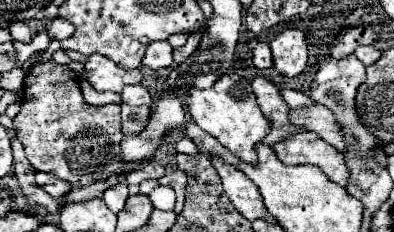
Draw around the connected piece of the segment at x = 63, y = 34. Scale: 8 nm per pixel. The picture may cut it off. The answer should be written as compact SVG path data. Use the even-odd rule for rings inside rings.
M57 17L57 19L53 21L53 25L49 27L49 37L55 37L55 39L67 39L67 37L71 37L73 33L75 33L73 25L67 23L67 19L63 19L63 17Z

